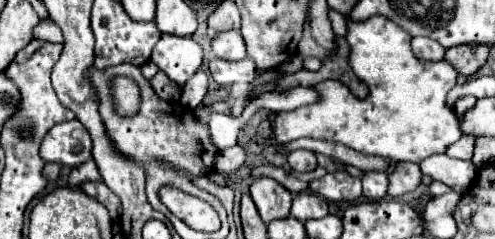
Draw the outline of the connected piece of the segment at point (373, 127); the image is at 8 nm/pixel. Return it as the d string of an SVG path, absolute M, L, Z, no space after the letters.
M346 16L346 20L346 42L350 46L348 64L352 72L368 84L368 98L356 100L338 80L320 82L314 86L318 102L292 112L276 112L272 136L280 144L298 138L328 140L344 144L364 156L382 156L396 162L400 162L398 158L420 162L420 158L444 154L446 148L462 136L456 114L446 108L446 94L456 84L458 72L454 72L448 60L416 60L410 48L412 36L386 16L372 16L364 22L354 22Z

